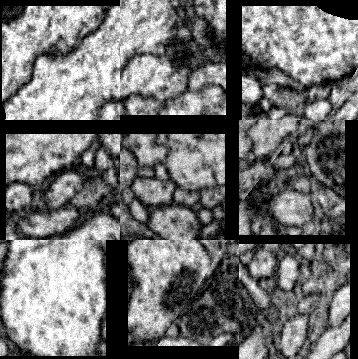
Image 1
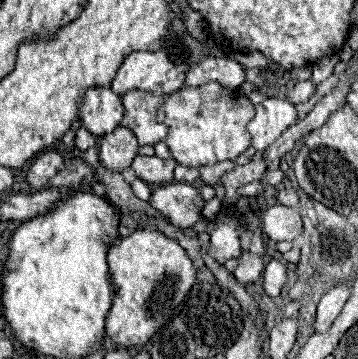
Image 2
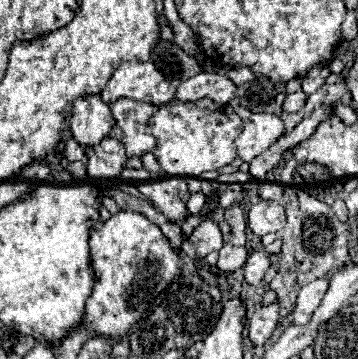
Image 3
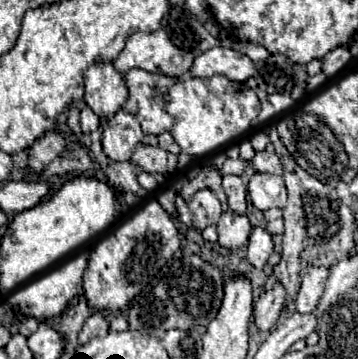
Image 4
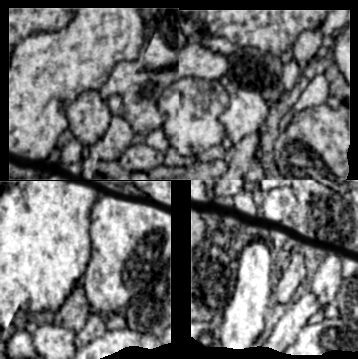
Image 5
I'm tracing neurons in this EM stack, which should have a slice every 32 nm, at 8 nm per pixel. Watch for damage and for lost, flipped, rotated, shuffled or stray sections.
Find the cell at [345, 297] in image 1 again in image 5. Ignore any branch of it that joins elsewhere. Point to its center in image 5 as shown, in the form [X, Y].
[327, 280]

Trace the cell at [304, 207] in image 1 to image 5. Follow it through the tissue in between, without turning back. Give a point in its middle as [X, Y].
[279, 204]

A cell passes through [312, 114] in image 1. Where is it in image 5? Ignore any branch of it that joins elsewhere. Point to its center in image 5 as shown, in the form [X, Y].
[291, 75]

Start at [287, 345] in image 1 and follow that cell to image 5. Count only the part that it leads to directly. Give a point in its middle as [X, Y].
[291, 279]

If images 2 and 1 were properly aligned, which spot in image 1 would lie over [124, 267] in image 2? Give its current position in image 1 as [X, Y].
[143, 261]

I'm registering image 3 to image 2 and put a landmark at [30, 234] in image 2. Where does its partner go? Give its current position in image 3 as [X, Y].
[13, 220]

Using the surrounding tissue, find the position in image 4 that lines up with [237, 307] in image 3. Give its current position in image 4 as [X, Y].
[241, 293]

